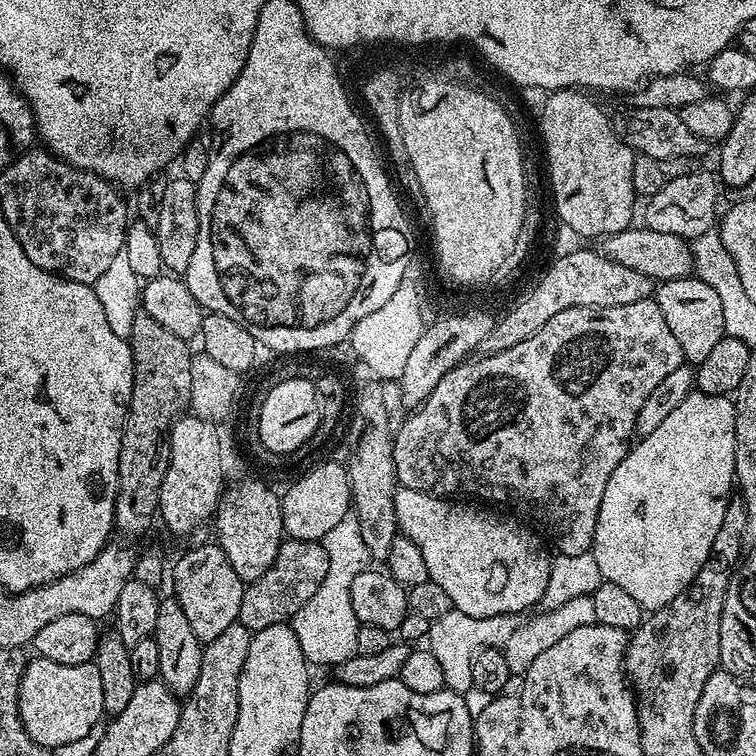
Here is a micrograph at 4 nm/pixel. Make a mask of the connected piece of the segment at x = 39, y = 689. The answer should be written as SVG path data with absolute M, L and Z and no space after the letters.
M33 655L32 661L23 665L20 673L20 693L18 694L18 706L22 726L34 742L38 742L43 748L55 750L66 742L78 742L78 738L86 738L99 722L100 716L105 715L102 706L102 674L98 674L95 663L79 664L78 666L62 666L62 662L50 662L50 658L42 658Z

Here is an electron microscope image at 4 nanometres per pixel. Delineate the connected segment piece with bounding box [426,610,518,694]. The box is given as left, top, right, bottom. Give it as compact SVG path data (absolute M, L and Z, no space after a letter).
M450 611L442 618L431 621L428 626L426 648L438 658L442 665L442 678L445 689L449 692L468 694L472 687L472 663L484 648L503 649L507 639L514 634L518 620L516 616L491 616L490 618L470 618L470 614Z

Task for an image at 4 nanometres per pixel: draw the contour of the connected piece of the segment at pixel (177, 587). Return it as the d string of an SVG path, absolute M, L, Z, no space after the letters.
M200 544L182 553L176 565L173 568L171 565L170 582L171 578L172 588L176 591L173 592L174 598L178 606L182 606L182 614L186 614L190 627L202 642L218 638L226 626L239 621L246 584L238 578L238 574L234 574L234 566L230 566L230 558L226 558L219 544Z

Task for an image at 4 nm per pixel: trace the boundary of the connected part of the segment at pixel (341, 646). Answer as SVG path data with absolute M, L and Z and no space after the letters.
M352 514L344 516L342 522L338 522L334 530L324 536L322 543L330 558L326 582L318 586L318 594L314 594L314 598L310 598L310 602L306 602L306 606L302 606L302 610L292 616L290 623L309 665L335 666L357 655L361 623L356 619L354 606L350 602L350 582L354 582L354 578L358 578L358 574L369 567L370 555L362 534L359 533L359 522Z

